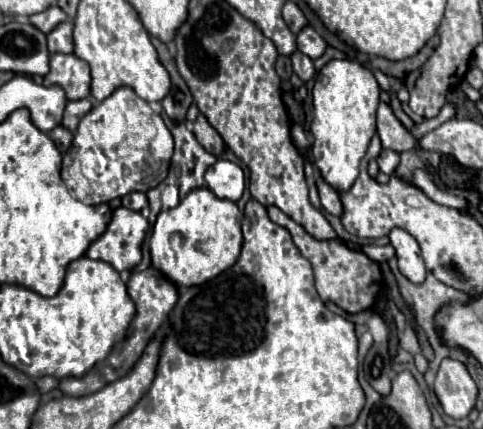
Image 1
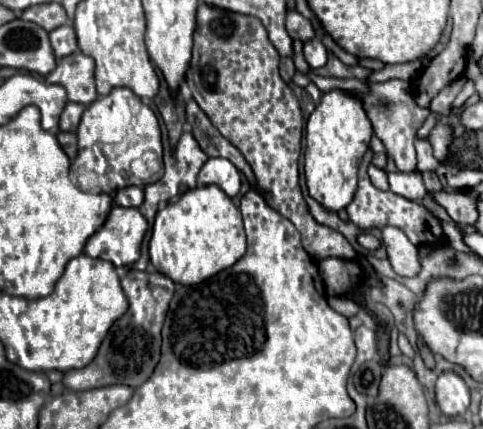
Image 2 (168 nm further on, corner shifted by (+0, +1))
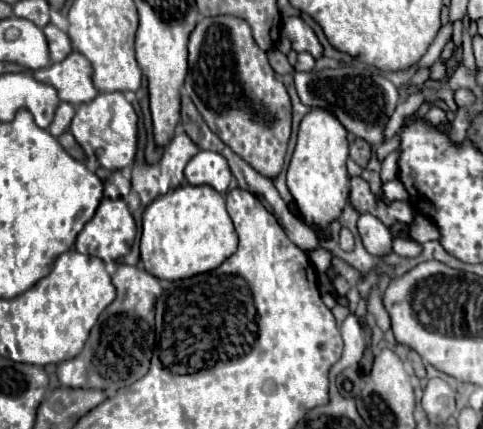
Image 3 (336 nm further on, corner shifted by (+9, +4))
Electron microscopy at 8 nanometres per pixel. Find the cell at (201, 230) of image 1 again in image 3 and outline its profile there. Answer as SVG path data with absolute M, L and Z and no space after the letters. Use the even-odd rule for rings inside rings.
M183 184L155 198L143 212L140 259L159 280L183 280L209 272L237 250L237 232L225 208L225 198L209 186Z

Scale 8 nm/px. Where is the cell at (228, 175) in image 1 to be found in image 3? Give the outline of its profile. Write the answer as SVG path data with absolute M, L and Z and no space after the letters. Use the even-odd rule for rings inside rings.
M199 150L199 154L193 156L193 160L189 160L185 168L185 178L193 186L207 184L217 192L225 192L231 182L231 170L221 154Z

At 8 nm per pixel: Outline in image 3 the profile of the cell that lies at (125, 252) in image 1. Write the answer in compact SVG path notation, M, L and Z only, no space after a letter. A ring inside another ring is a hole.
M103 198L95 216L85 224L85 228L79 232L77 236L77 242L75 242L75 248L77 252L81 254L91 254L91 256L97 256L105 262L105 268L108 274L112 276L117 271L119 258L123 258L129 250L131 250L131 244L135 240L135 234L137 234L137 226L135 226L135 220L129 208L127 208L127 202L123 198L117 198L117 200L111 200L111 198ZM108 262L115 262L116 269L111 270L111 265Z

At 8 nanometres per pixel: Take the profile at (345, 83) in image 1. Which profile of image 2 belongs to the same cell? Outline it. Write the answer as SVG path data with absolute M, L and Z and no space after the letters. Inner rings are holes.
M344 91L324 93L318 107L306 123L306 151L304 151L304 175L306 187L312 199L316 199L328 211L346 209L356 191L358 165L372 139L370 121L362 109L362 103Z

